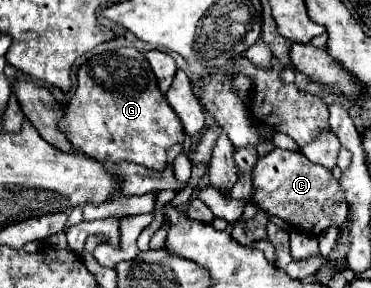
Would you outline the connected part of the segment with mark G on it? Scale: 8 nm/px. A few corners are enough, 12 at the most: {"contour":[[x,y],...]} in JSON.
{"contour":[[136,48],[78,68],[58,122],[100,162],[166,168],[182,122]]}

